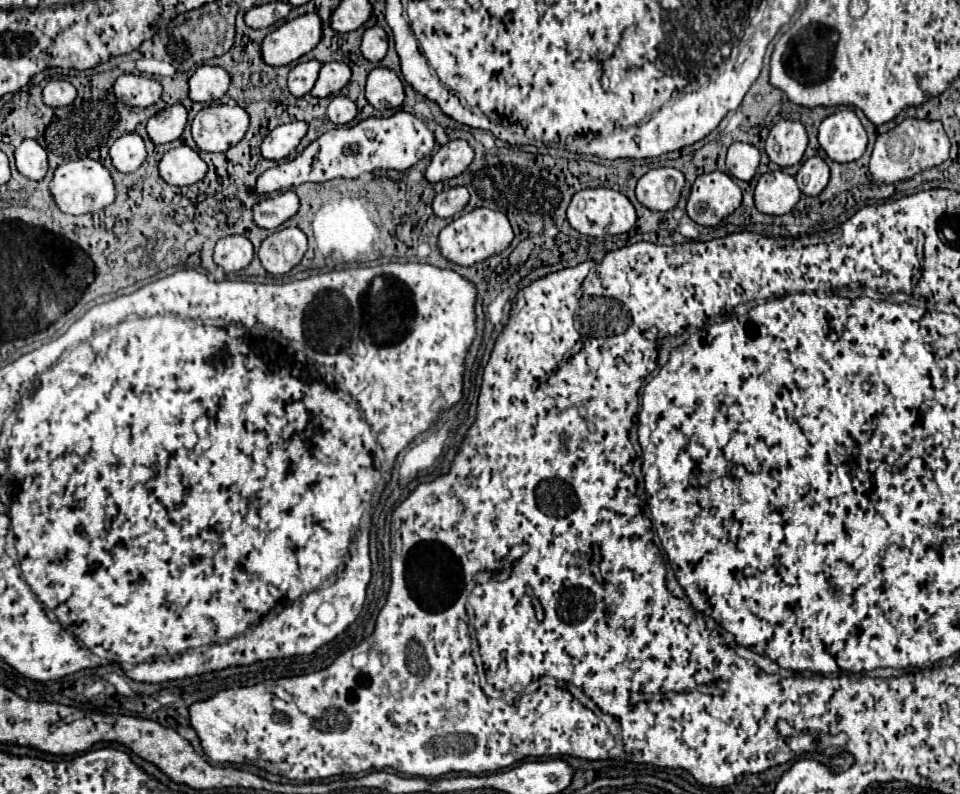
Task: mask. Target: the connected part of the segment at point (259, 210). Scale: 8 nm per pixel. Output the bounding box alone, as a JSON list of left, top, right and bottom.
[253,191,299,229]

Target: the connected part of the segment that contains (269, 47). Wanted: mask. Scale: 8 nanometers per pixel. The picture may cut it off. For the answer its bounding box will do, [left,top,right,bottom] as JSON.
[263,13,323,67]

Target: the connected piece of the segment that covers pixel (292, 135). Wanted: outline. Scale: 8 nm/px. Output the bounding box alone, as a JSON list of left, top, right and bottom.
[261,121,307,161]

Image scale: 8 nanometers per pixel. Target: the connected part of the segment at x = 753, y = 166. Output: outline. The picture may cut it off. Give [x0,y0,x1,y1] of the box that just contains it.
[727,143,761,181]

